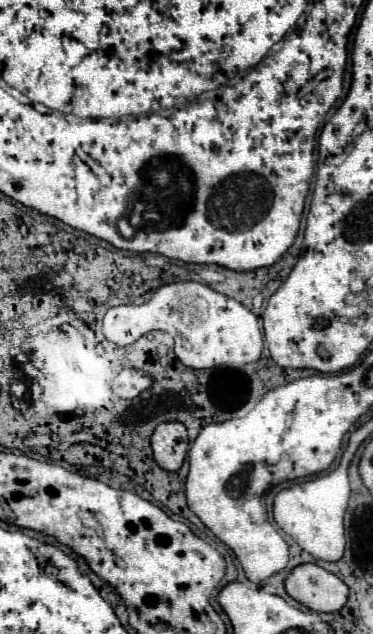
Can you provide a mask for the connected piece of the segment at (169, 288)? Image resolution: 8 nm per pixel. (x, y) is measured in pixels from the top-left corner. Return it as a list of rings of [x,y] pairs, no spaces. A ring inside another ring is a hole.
[[[182,281],[162,285],[148,303],[112,307],[104,315],[106,339],[122,347],[156,329],[174,337],[174,353],[180,363],[190,369],[210,369],[226,363],[240,363],[240,366],[254,363],[261,358],[264,347],[264,335],[254,313],[242,303],[216,293],[204,283]],[[182,325],[188,325],[188,331],[182,331]]]

